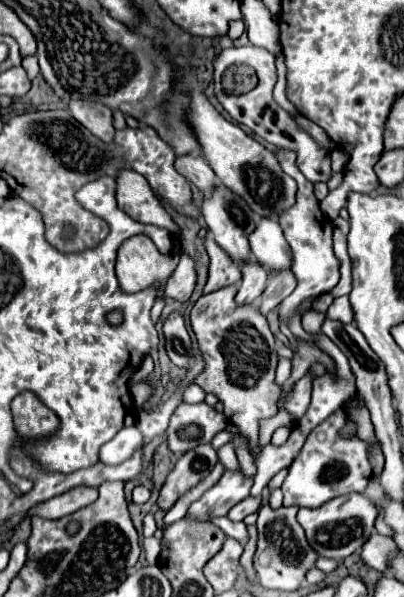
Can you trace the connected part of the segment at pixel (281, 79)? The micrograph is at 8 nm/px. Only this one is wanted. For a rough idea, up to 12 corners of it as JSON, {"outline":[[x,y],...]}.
{"outline":[[276,55],[278,83],[274,99],[290,115],[300,111],[286,99],[286,65],[284,55]]}

